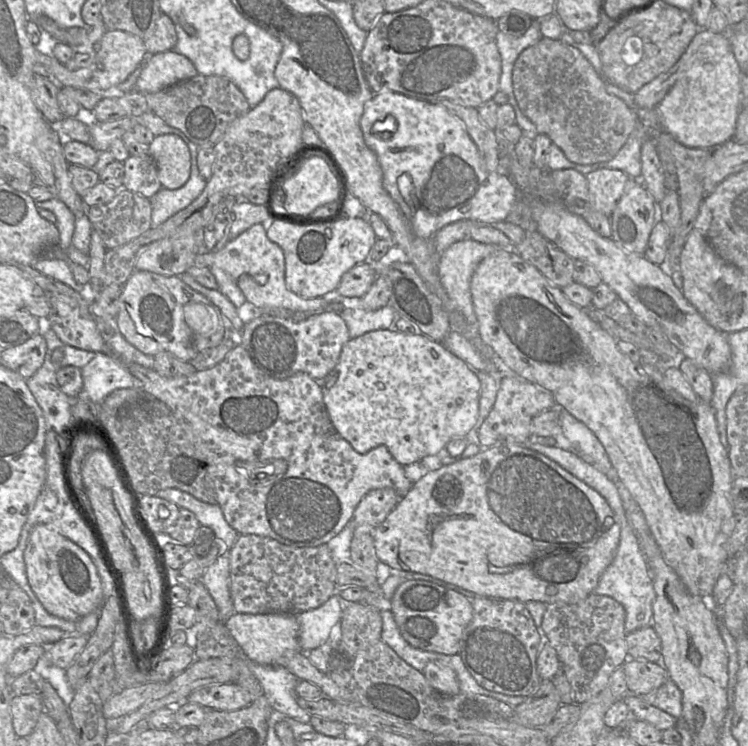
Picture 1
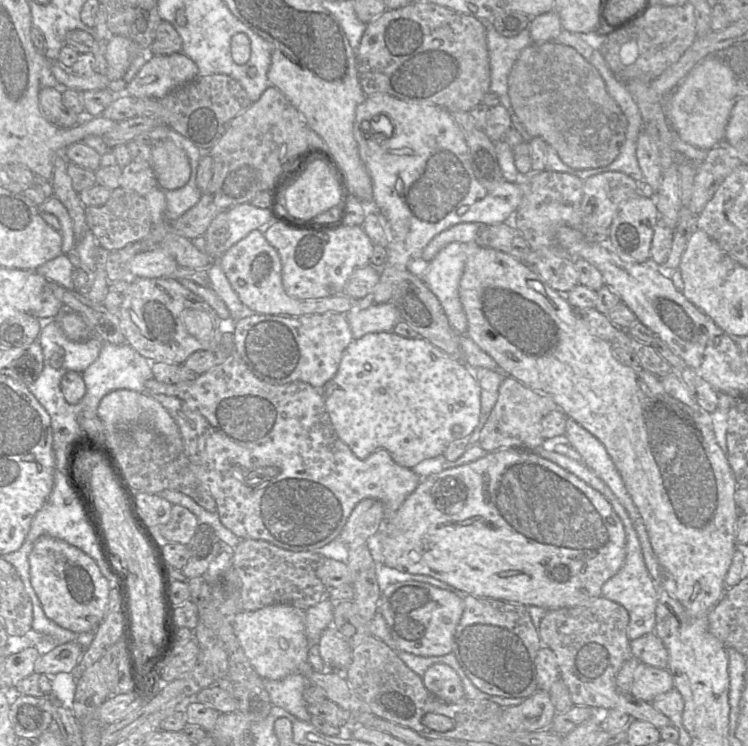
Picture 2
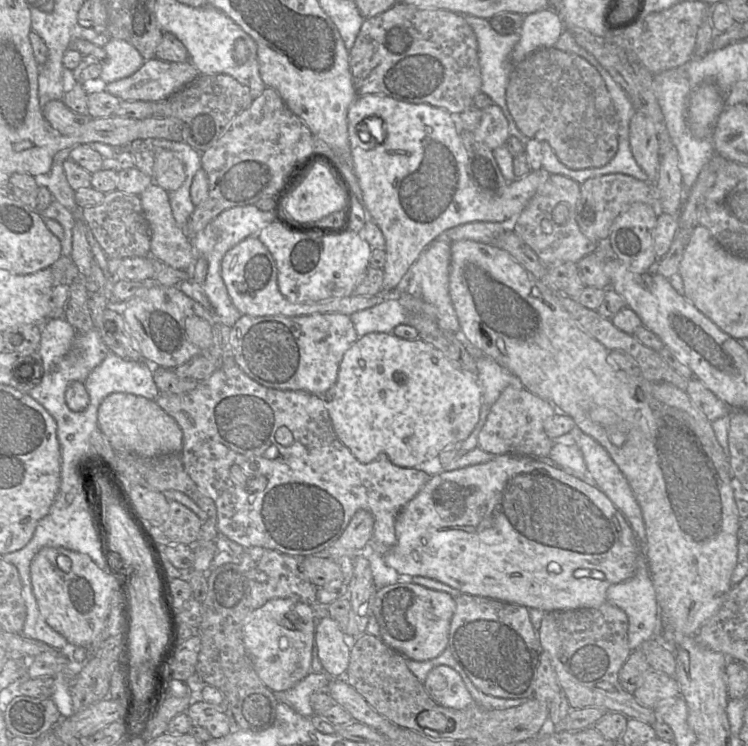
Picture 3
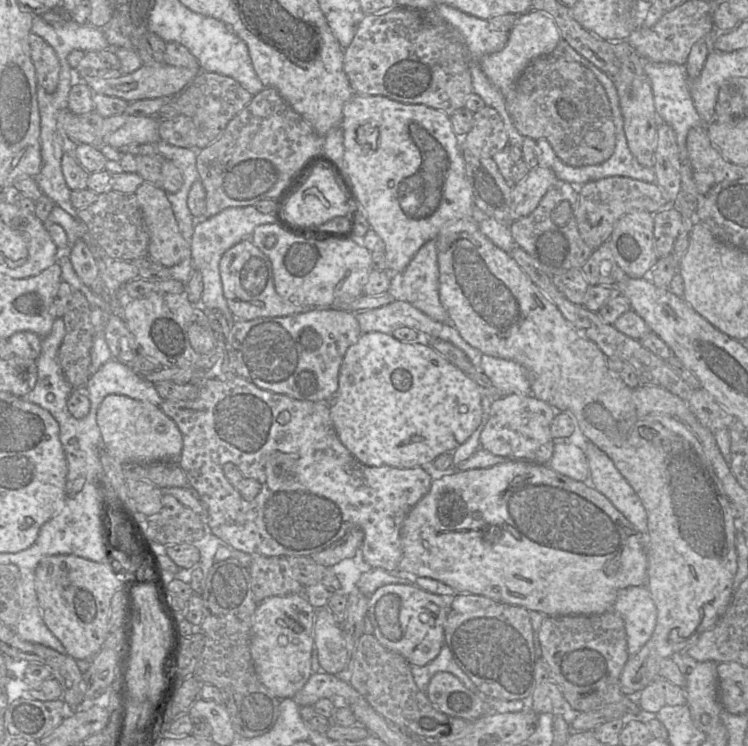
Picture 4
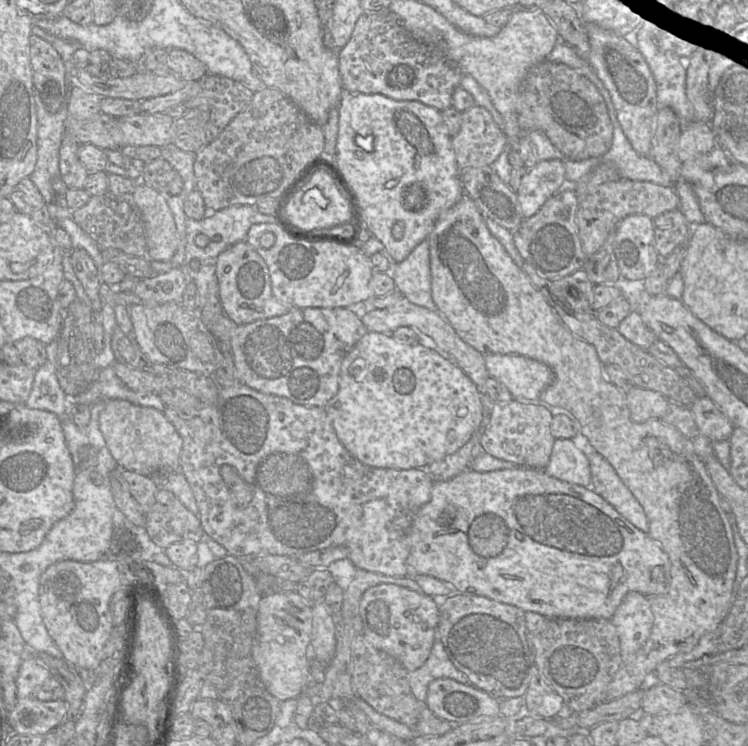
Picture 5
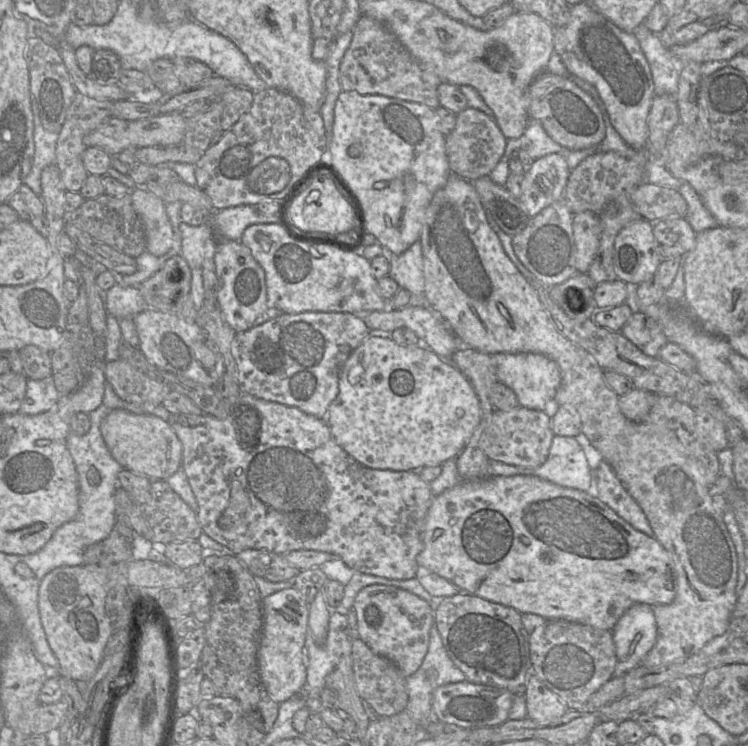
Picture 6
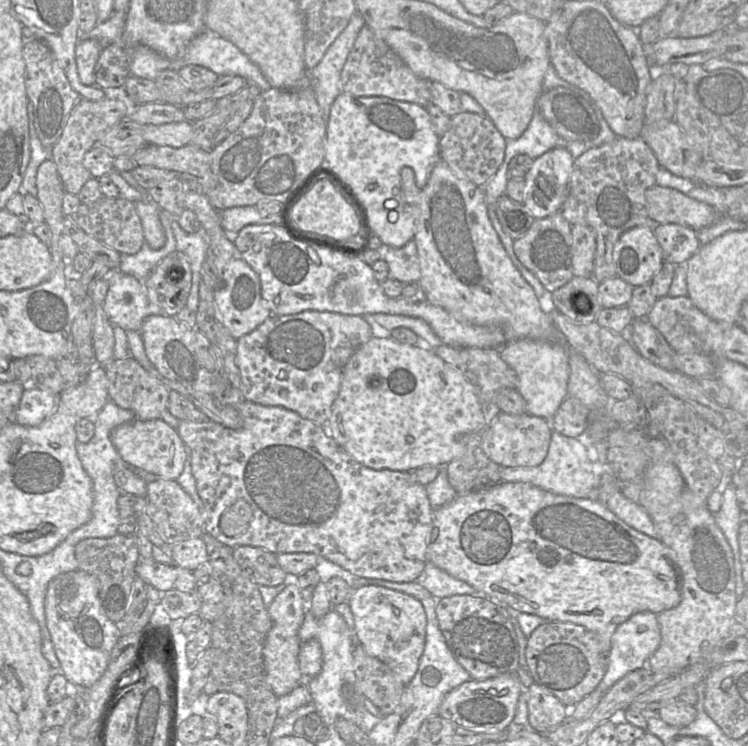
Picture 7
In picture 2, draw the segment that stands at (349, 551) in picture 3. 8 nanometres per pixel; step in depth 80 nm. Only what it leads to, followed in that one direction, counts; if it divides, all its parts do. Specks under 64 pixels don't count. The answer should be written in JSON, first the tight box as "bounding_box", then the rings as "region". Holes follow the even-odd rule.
{"bounding_box":[338,499,384,547],"region":[[[363,499],[352,511],[338,538],[347,547],[365,544],[380,531],[384,522],[383,504],[376,499]]]}

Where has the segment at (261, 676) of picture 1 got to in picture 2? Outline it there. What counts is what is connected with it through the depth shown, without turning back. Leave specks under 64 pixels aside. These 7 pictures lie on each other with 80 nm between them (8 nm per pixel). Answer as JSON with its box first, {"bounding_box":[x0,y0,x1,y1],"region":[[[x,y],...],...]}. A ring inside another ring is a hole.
{"bounding_box":[263,673,312,721],"region":[[[292,673],[280,680],[263,679],[271,702],[302,721],[310,721],[312,716],[308,713],[307,702],[303,698],[304,689],[310,685],[307,677],[300,673]]]}

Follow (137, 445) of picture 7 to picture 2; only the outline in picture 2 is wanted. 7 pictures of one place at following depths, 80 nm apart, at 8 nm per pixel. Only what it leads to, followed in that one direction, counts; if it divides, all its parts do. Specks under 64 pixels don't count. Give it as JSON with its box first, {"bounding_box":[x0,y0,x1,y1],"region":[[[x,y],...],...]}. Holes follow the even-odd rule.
{"bounding_box":[97,389,181,439],"region":[[[125,389],[112,391],[100,401],[97,416],[104,426],[139,428],[139,423],[145,422],[149,425],[143,428],[145,431],[167,439],[181,438],[171,415],[145,393]]]}

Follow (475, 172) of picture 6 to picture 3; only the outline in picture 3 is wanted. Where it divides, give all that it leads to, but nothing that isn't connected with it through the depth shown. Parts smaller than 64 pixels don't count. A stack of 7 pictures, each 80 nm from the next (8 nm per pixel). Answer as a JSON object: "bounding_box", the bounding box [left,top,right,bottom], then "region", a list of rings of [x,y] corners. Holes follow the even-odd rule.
{"bounding_box":[473,104,509,150],"region":[[[492,104],[482,110],[479,126],[473,131],[474,138],[491,150],[505,145],[509,134],[508,121],[501,108]]]}

